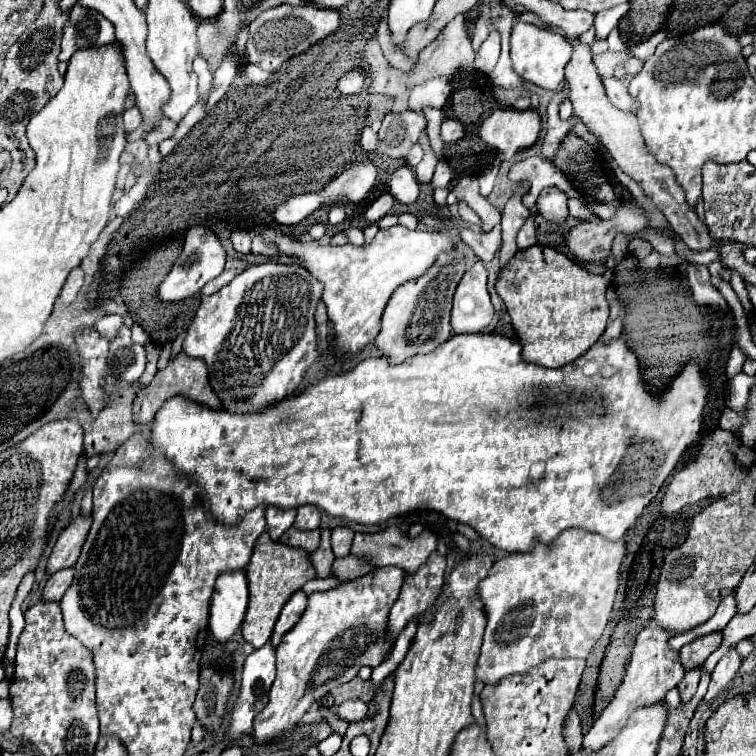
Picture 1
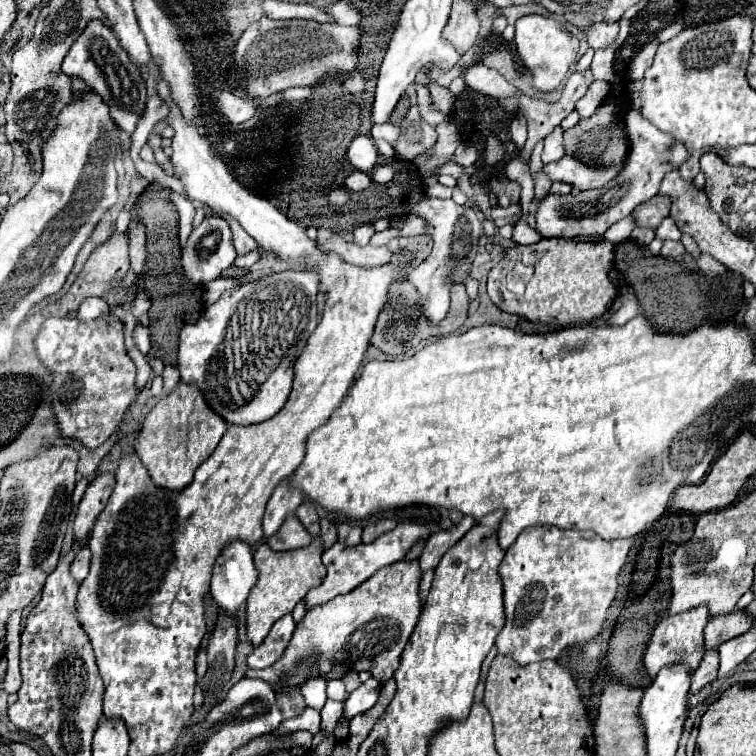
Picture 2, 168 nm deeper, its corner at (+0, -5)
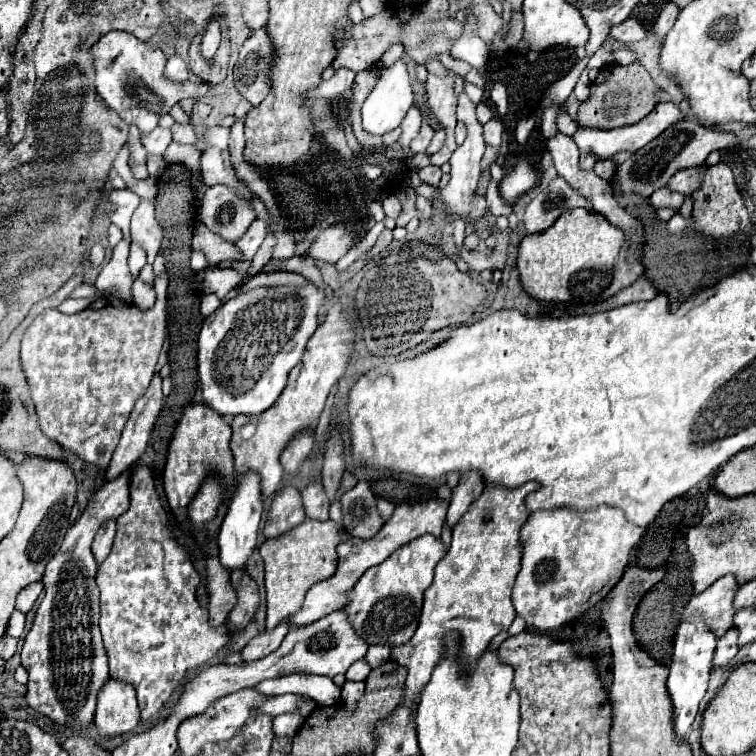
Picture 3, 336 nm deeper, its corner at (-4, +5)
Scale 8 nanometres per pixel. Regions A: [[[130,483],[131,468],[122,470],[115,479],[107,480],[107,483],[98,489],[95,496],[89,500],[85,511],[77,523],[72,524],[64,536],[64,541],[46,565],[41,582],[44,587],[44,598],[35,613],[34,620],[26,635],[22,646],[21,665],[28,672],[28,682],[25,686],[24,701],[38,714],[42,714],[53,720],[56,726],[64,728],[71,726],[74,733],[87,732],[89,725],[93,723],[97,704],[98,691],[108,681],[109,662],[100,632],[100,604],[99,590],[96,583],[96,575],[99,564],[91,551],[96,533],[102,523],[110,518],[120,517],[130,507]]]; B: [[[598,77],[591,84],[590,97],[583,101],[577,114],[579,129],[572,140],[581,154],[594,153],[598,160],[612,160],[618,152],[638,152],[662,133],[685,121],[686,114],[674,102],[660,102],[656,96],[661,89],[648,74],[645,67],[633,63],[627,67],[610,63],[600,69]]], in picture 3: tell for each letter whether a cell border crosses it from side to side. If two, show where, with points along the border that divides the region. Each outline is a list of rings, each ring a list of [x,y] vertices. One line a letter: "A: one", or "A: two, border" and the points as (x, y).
A: one
B: two, border (658, 103), (647, 114), (631, 124), (623, 124), (615, 128), (579, 127)

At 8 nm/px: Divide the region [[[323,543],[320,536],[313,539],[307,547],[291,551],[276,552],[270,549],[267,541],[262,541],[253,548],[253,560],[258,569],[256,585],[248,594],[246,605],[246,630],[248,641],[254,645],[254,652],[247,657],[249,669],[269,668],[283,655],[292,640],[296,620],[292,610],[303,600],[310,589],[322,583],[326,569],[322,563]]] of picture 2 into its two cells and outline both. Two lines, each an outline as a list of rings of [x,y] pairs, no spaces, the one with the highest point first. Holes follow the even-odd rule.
[[[320,536],[313,539],[307,547],[293,549],[291,551],[276,552],[270,549],[267,541],[262,541],[253,548],[253,560],[258,569],[256,585],[248,594],[246,605],[246,630],[248,641],[259,647],[262,641],[270,633],[272,626],[283,615],[292,613],[294,607],[303,600],[310,589],[322,583],[326,575],[326,569],[322,563],[323,543]]]
[[[290,613],[283,615],[272,629],[266,639],[254,652],[247,657],[249,669],[262,670],[269,668],[277,659],[283,655],[284,650],[292,640],[296,628],[296,620]]]

